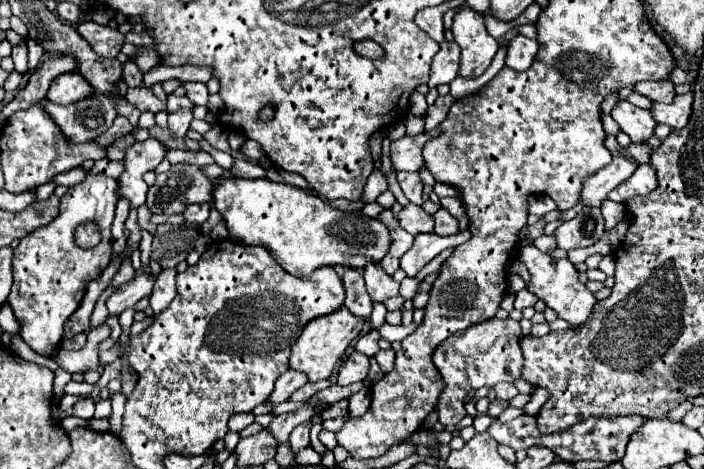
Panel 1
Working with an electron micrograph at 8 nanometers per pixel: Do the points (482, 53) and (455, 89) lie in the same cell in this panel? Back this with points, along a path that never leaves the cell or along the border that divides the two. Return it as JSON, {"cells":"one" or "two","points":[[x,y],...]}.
{"cells":"two","points":[[459,74],[467,78],[479,77],[490,67],[499,49]]}

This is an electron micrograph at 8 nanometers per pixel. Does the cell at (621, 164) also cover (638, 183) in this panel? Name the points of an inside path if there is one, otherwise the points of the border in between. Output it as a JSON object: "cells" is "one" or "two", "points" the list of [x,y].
{"cells":"two","points":[[607,200],[608,193],[611,193],[615,188],[619,188],[624,181],[627,181],[632,176],[632,173],[636,171],[639,164]]}

